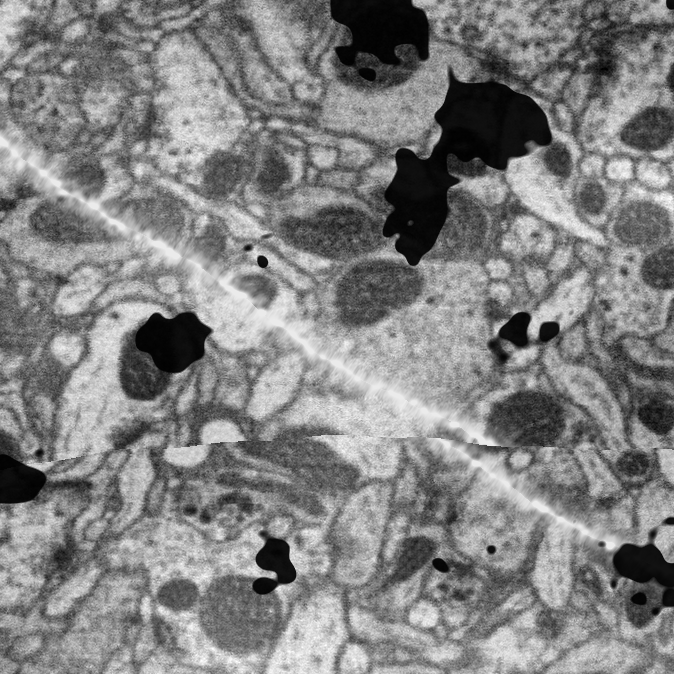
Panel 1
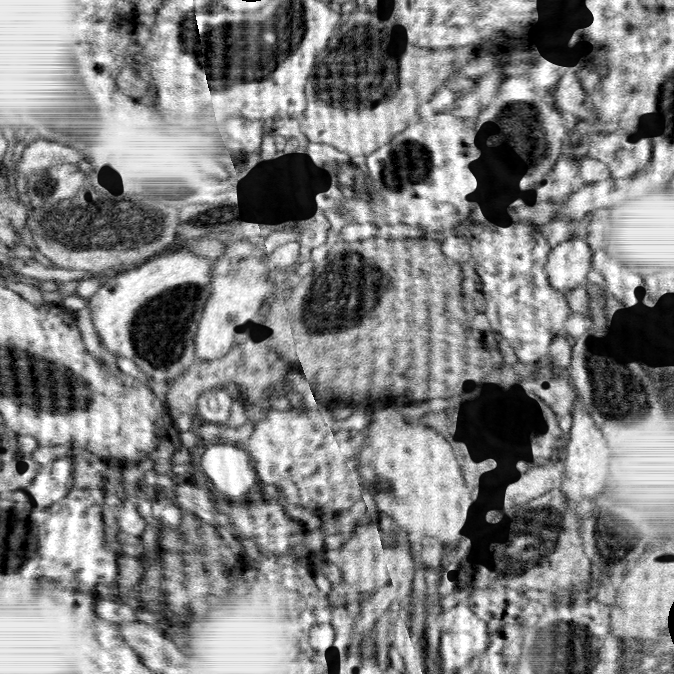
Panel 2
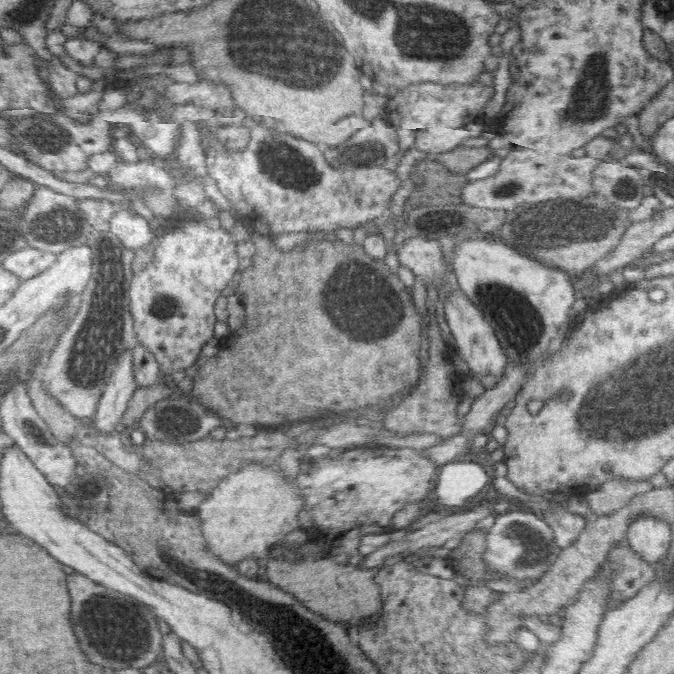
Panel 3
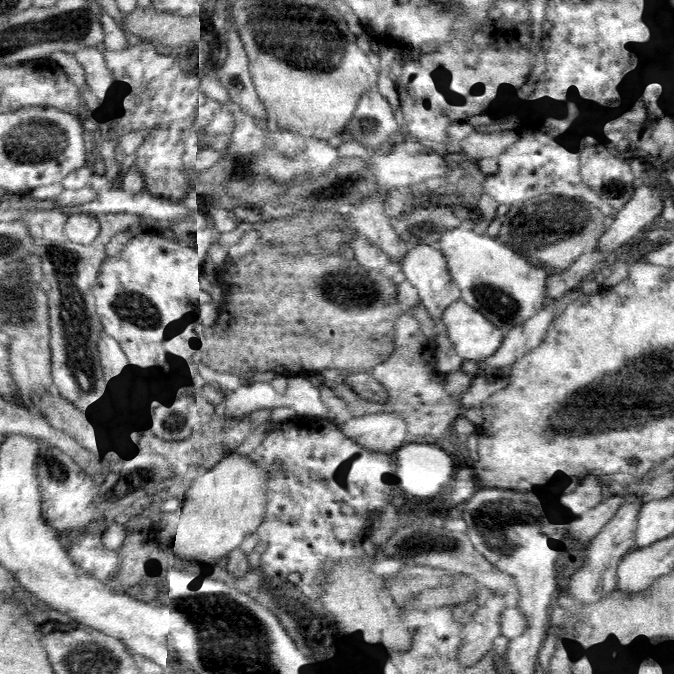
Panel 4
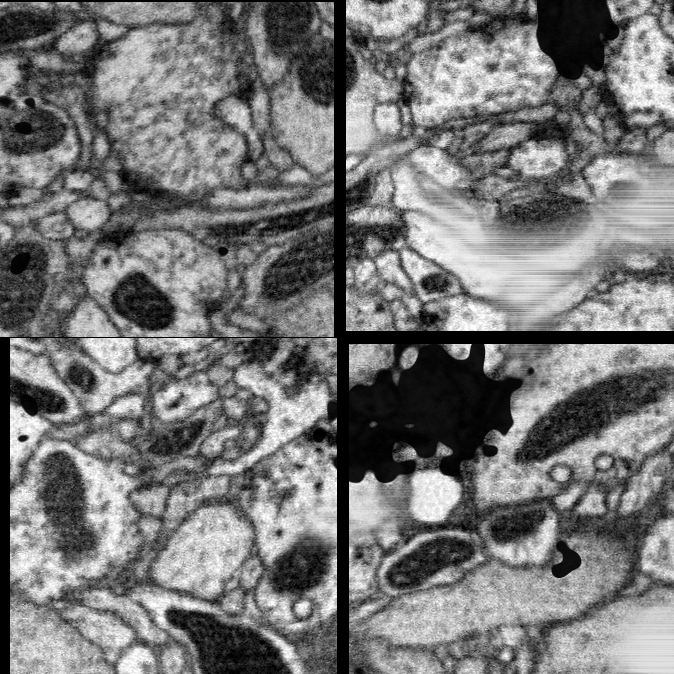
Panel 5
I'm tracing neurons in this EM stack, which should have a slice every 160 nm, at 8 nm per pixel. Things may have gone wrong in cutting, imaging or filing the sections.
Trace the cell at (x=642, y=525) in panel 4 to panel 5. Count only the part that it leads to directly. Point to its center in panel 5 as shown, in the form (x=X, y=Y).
(x=667, y=552)

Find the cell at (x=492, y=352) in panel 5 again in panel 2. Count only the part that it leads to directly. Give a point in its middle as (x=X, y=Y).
(x=238, y=289)

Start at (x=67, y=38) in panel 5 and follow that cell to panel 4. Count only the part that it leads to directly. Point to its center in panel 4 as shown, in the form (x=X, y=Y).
(x=101, y=83)

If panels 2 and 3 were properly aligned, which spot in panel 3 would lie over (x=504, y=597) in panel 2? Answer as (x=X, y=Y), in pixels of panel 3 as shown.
(x=175, y=586)

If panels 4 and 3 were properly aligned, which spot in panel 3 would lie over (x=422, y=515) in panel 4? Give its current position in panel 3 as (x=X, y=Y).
(x=437, y=530)

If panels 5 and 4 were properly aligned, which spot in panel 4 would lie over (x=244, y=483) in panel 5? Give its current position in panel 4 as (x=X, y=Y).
(x=237, y=462)

